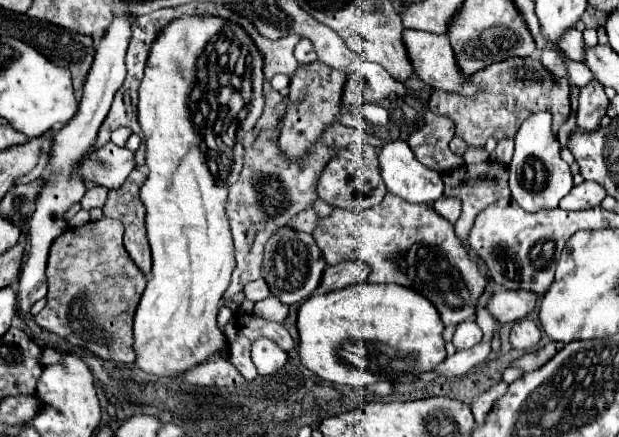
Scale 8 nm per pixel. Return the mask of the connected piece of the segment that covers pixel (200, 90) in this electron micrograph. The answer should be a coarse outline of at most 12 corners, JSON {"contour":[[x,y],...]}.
{"contour":[[173,20],[139,88],[135,364],[225,350],[225,218],[263,112],[241,26]]}

